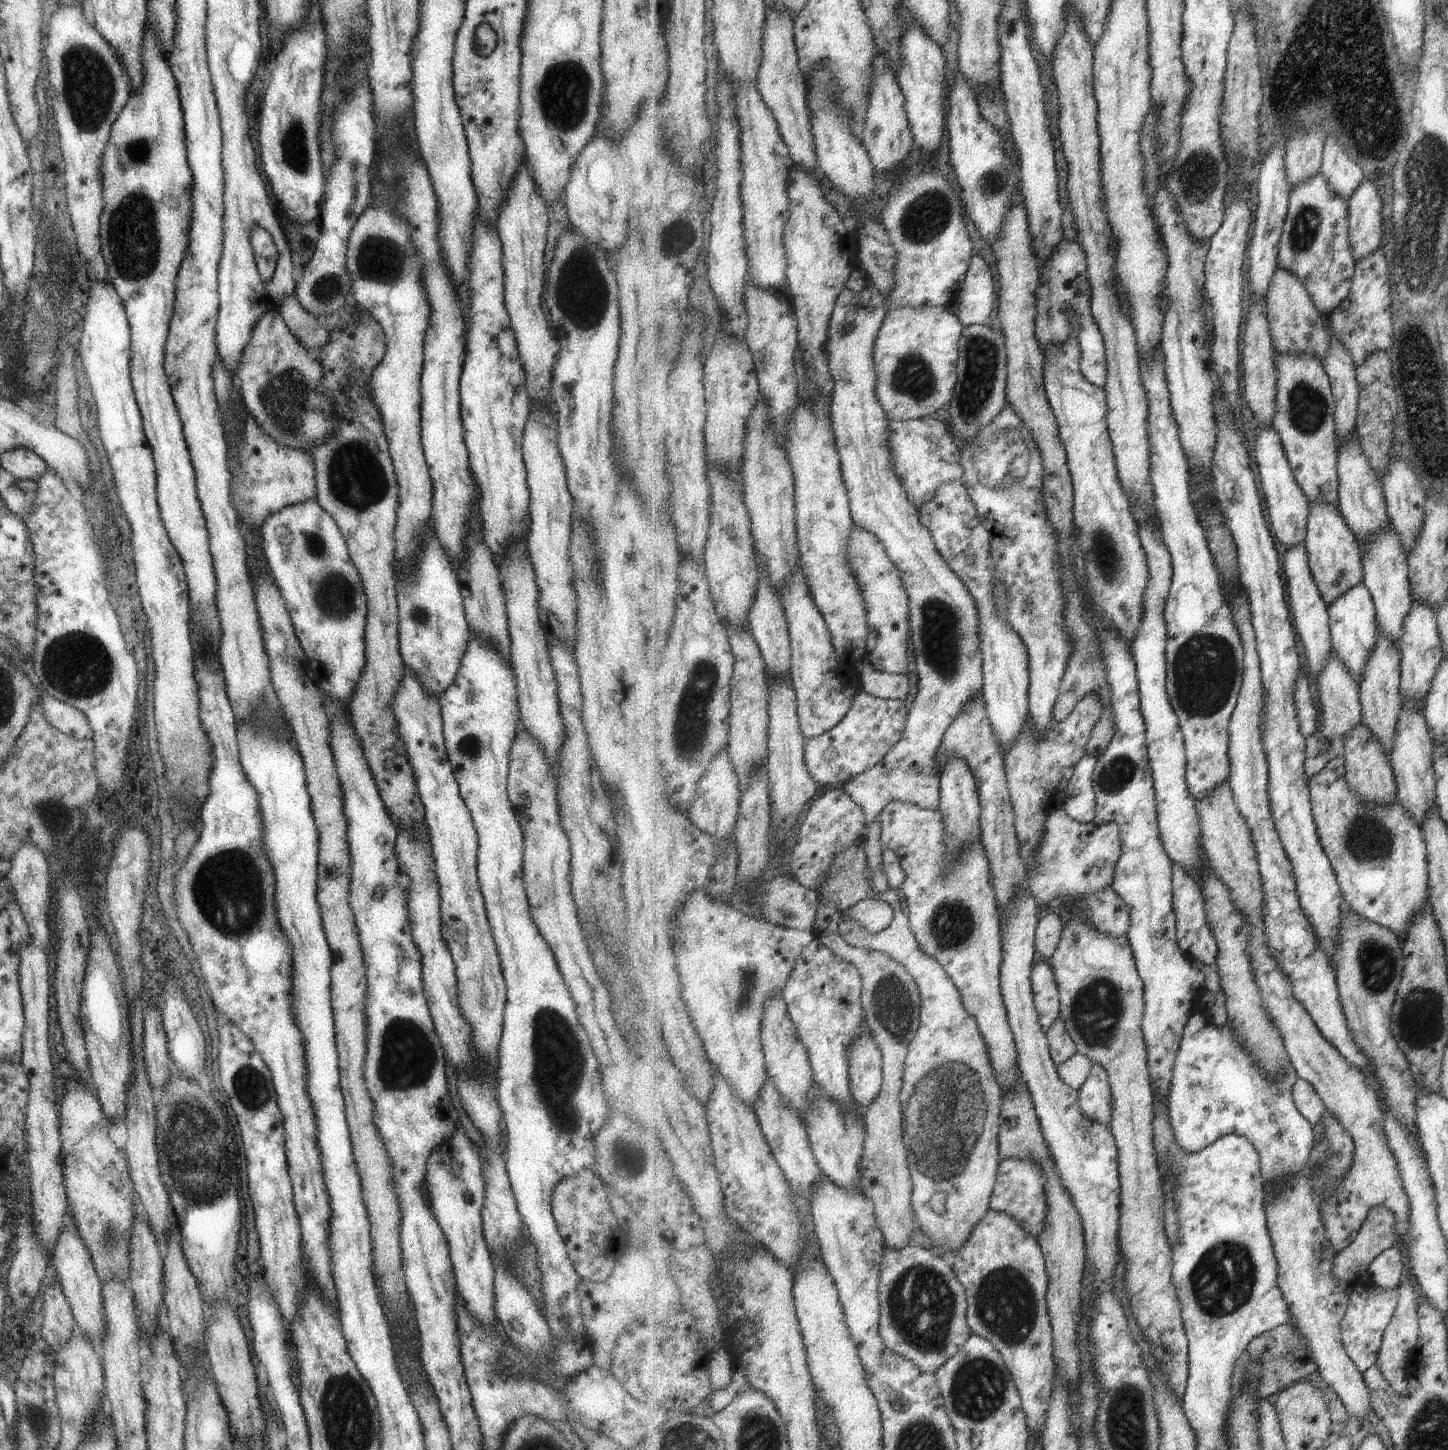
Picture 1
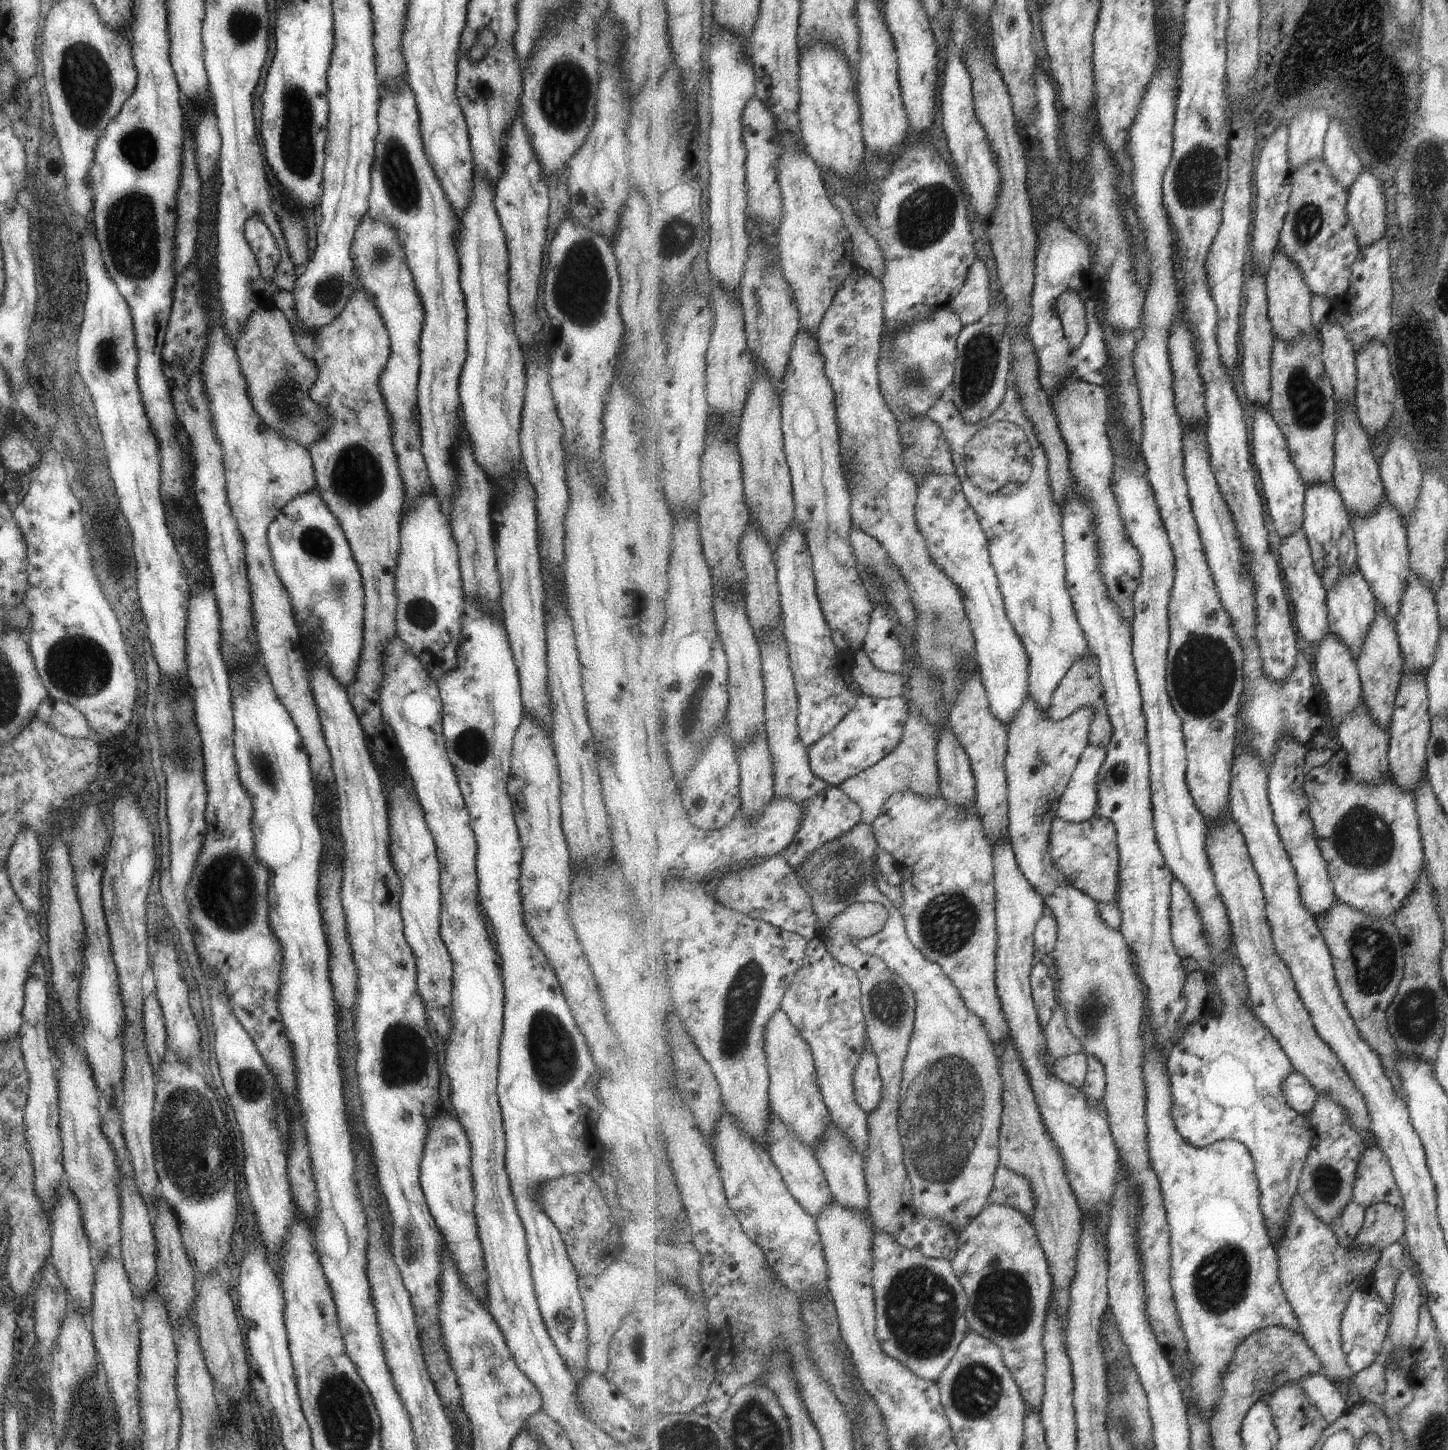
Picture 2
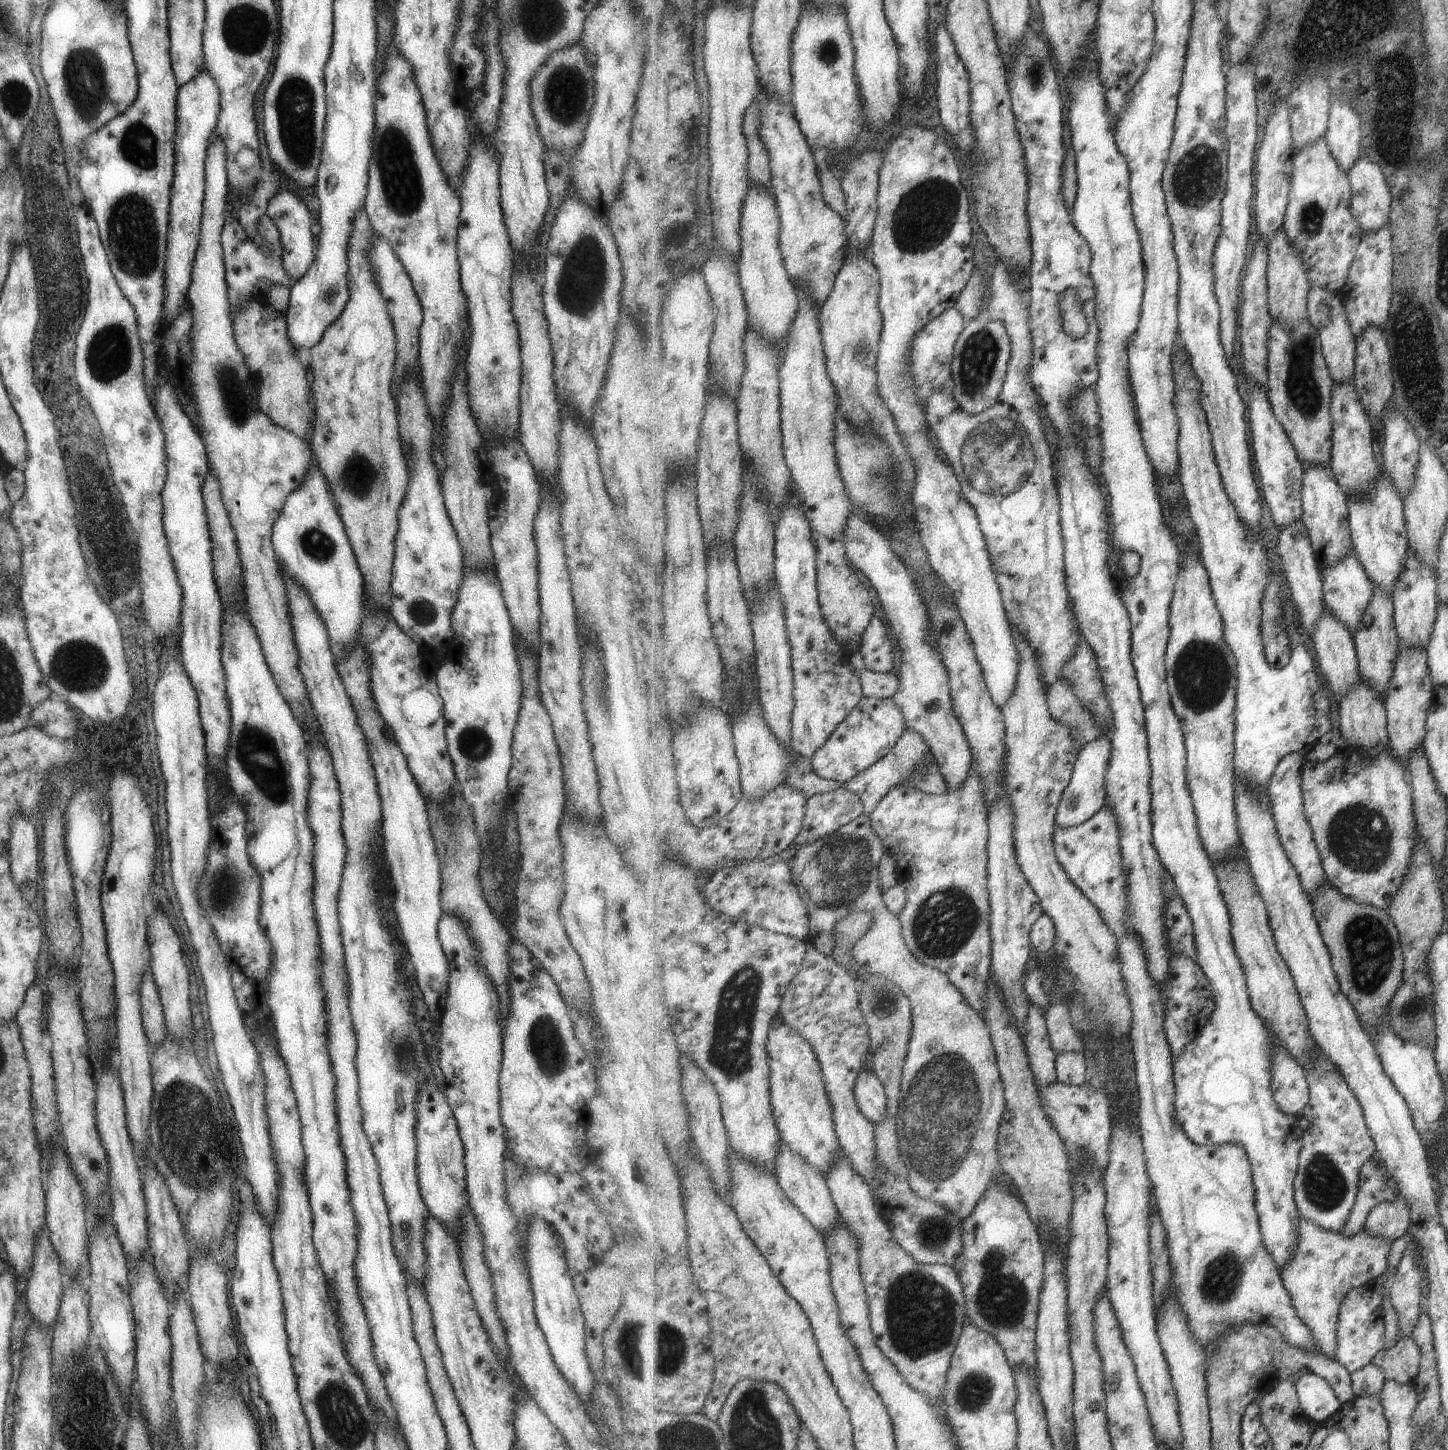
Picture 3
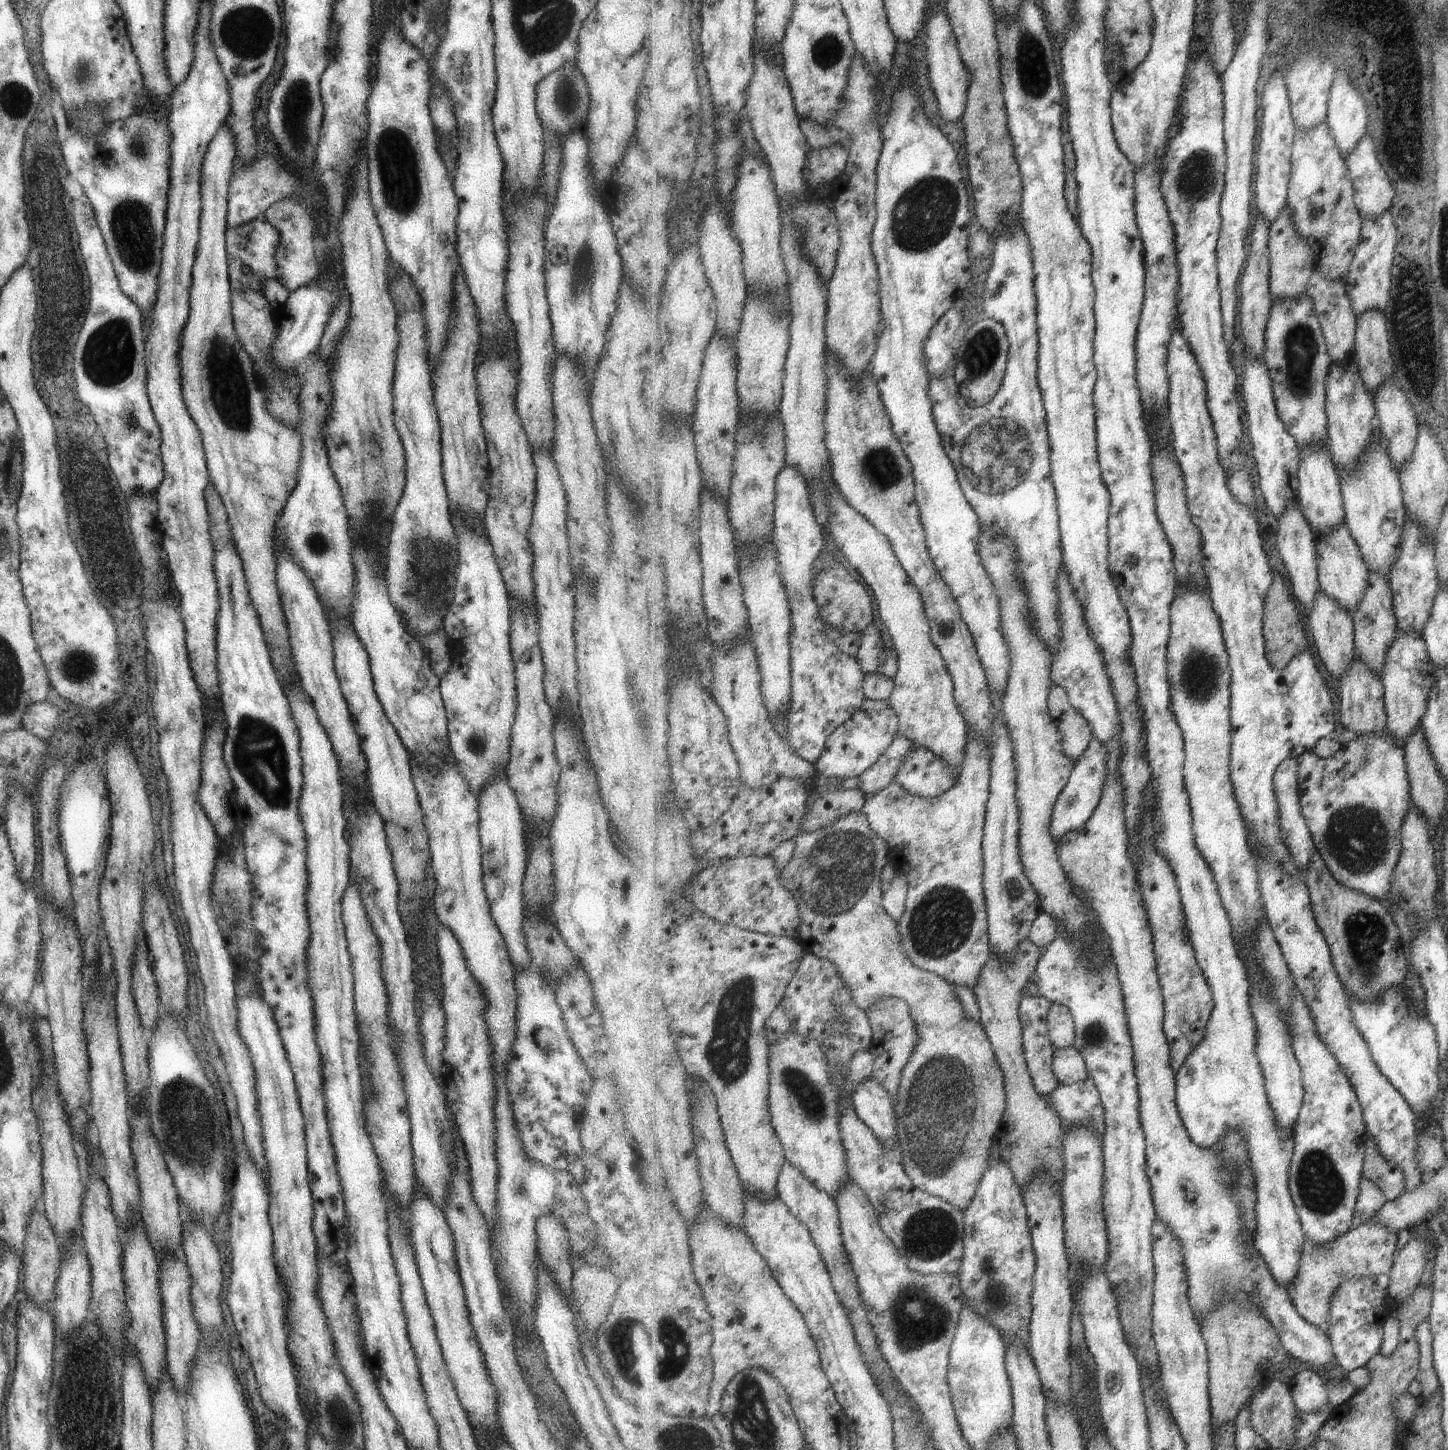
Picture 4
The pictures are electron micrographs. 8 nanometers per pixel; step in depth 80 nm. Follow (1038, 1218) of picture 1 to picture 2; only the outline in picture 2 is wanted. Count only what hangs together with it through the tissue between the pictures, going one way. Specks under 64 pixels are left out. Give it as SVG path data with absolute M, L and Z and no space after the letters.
M1005 1165L998 1166L990 1204L1019 1209L1029 1220L1034 1218L1036 1196L1029 1177L1020 1175Z

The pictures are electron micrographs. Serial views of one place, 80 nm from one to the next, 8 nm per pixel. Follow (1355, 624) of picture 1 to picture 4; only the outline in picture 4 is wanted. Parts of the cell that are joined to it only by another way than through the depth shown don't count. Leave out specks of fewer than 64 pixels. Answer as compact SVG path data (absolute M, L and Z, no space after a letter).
M1346 522L1327 538L1317 539L1319 580L1322 592L1330 596L1354 620L1354 614L1366 598L1370 586L1370 572L1362 556L1359 545L1355 542Z

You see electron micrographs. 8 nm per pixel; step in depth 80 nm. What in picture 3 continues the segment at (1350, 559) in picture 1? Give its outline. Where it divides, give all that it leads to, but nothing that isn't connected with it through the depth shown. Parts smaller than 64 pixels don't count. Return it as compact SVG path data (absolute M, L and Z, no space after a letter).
M1310 467L1304 475L1302 490L1304 513L1302 521L1310 532L1320 568L1328 569L1342 561L1354 548L1350 529L1348 496L1339 486L1331 468Z

